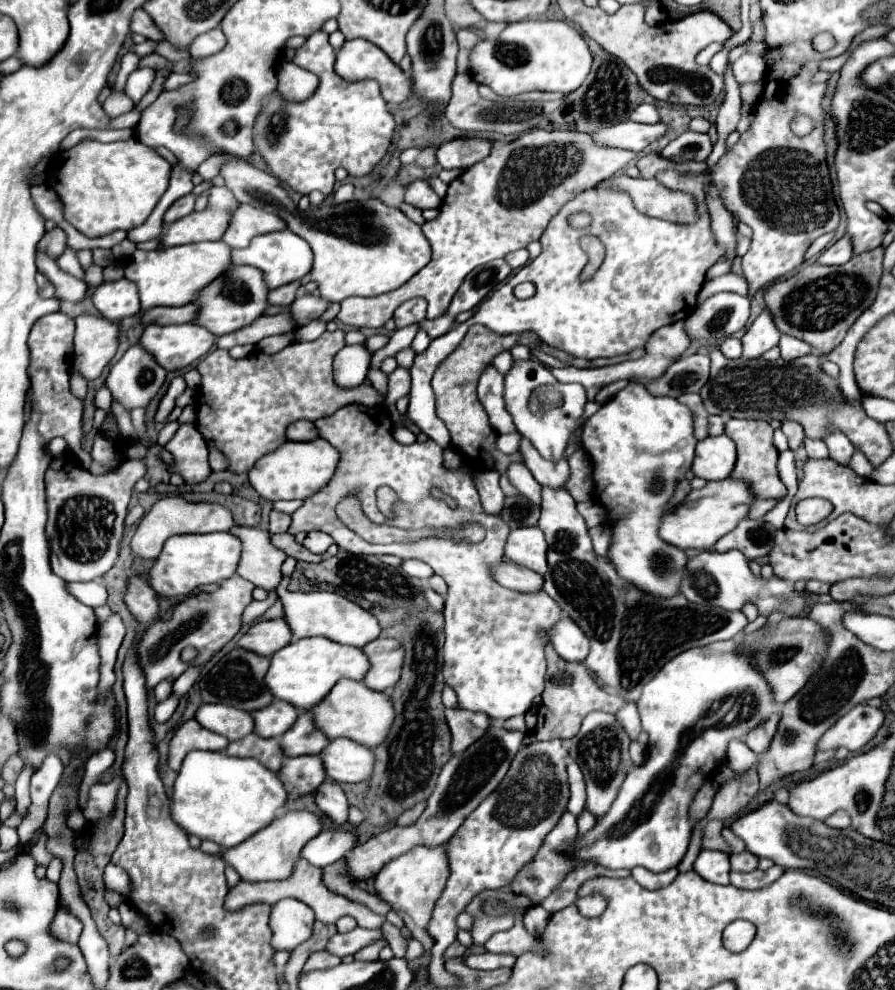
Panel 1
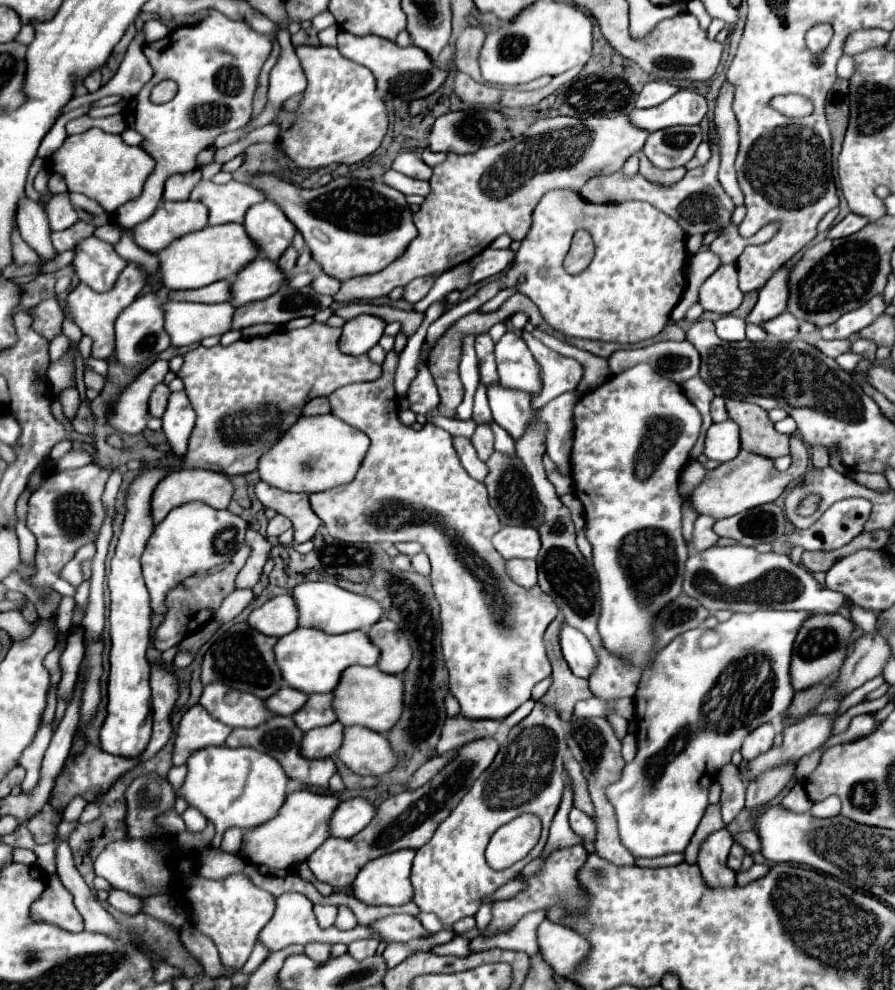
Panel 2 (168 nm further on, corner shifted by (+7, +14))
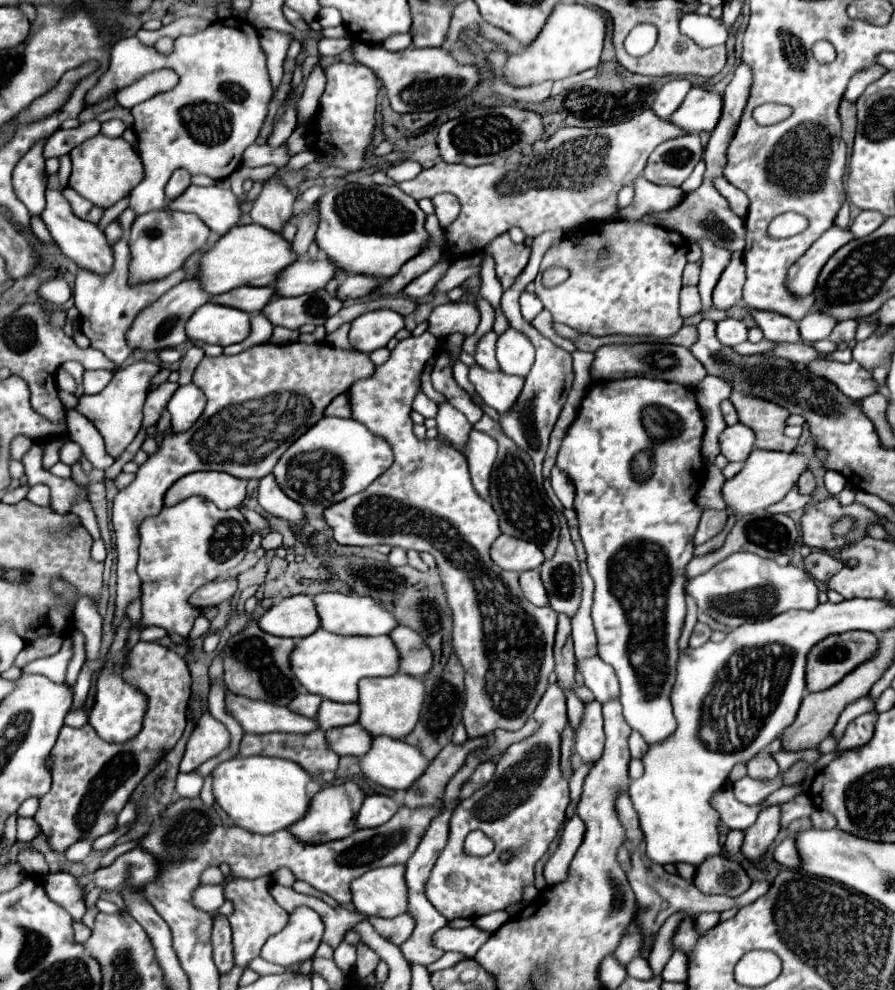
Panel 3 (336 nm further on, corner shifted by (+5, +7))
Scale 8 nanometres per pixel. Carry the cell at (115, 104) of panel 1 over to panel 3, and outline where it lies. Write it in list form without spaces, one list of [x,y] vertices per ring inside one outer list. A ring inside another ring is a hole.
[[[109,120],[109,122],[103,122],[101,132],[115,138],[115,136],[121,136],[121,134],[125,132],[125,128],[127,128],[127,126],[125,126],[121,120]]]

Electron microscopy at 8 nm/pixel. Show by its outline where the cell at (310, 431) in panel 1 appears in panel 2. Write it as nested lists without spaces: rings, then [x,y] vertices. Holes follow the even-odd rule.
[[[317,397],[313,401],[309,401],[309,405],[305,405],[303,413],[305,417],[313,417],[313,415],[323,415],[323,413],[329,413],[329,403],[327,403],[327,397]]]

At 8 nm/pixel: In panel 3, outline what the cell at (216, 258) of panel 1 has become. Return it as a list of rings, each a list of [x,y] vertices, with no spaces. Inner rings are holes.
[[[249,224],[249,226],[235,226],[231,228],[211,250],[207,250],[201,258],[201,272],[199,280],[201,286],[211,294],[225,294],[239,286],[271,286],[275,276],[297,260],[291,242],[269,228]]]

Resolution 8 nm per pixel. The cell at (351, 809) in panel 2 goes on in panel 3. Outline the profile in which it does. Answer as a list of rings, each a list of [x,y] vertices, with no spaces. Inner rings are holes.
[[[371,794],[365,798],[359,816],[357,816],[357,828],[375,828],[385,824],[397,810],[401,808],[401,802],[393,800],[387,794]]]

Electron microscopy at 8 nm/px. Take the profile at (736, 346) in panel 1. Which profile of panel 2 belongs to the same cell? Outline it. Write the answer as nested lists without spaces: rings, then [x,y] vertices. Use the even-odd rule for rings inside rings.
[[[723,315],[717,323],[717,335],[723,341],[741,341],[745,339],[745,321],[735,315]]]

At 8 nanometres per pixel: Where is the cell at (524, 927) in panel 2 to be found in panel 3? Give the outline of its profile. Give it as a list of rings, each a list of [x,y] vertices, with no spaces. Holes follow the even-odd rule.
[[[446,952],[439,960],[427,966],[429,973],[433,973],[437,970],[448,968],[455,965],[457,962],[466,958],[465,955],[457,952]]]

